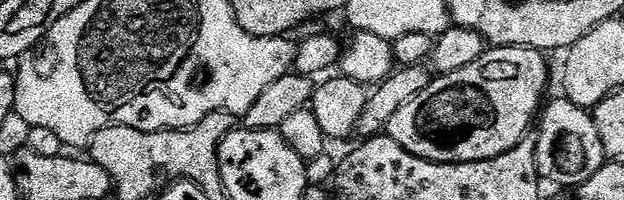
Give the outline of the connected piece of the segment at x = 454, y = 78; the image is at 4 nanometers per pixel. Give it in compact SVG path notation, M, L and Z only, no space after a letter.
M498 46L486 49L481 58L475 60L475 64L467 64L467 68L459 68L459 72L434 77L427 88L419 92L411 101L403 104L391 117L387 127L388 137L393 138L403 148L407 148L407 152L411 152L420 158L426 158L428 162L482 162L483 160L491 160L495 156L503 156L503 152L518 146L521 139L530 133L529 125L532 122L534 125L535 119L542 109L543 101L541 102L541 97L544 96L545 85L549 82L549 66L545 63L545 58L546 55L542 51L532 50L526 46Z

